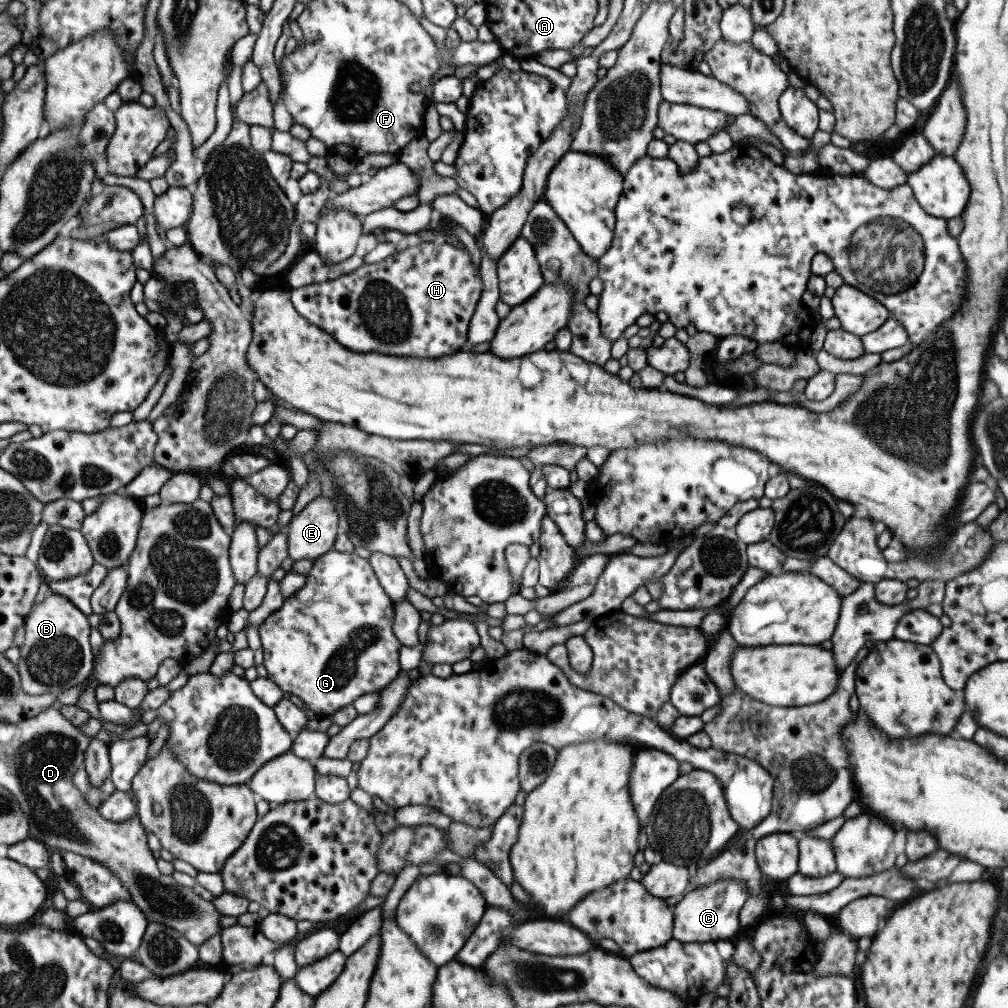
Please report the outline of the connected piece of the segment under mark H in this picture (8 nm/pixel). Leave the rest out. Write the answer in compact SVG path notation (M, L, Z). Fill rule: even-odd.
M434 240L393 252L381 262L363 263L353 272L333 280L307 284L288 293L291 305L299 315L329 333L346 349L437 359L467 347L467 327L479 301L482 286L479 272L471 264L471 254L464 245L456 247L445 241Z

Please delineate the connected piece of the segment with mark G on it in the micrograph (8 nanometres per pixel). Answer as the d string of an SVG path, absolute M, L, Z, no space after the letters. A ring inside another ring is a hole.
M331 548L328 552L313 560L310 570L306 574L303 588L295 590L295 594L283 599L278 611L267 616L262 625L259 626L258 636L262 647L263 668L266 669L267 678L271 679L282 690L284 695L296 695L305 707L314 712L317 717L330 716L337 712L339 708L352 704L358 696L381 691L382 687L386 687L391 680L400 674L401 667L398 662L398 654L402 644L393 635L393 622L394 608L392 602L383 587L377 582L377 577L374 575L372 567L368 564L368 560L359 558L354 553L341 553Z

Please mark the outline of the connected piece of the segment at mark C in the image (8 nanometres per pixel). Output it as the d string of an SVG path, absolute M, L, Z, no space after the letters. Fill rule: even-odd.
M721 879L692 888L673 906L672 938L682 943L714 943L731 940L739 926L738 912L747 900L747 884L735 879Z

